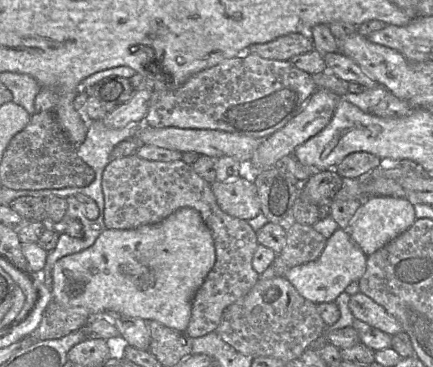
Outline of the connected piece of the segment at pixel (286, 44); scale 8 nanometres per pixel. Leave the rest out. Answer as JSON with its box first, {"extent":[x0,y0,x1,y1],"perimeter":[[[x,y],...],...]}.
{"extent":[245,33,314,61],"perimeter":[[[291,33],[267,43],[251,45],[245,52],[265,59],[289,61],[312,50],[314,45],[309,33]]]}

